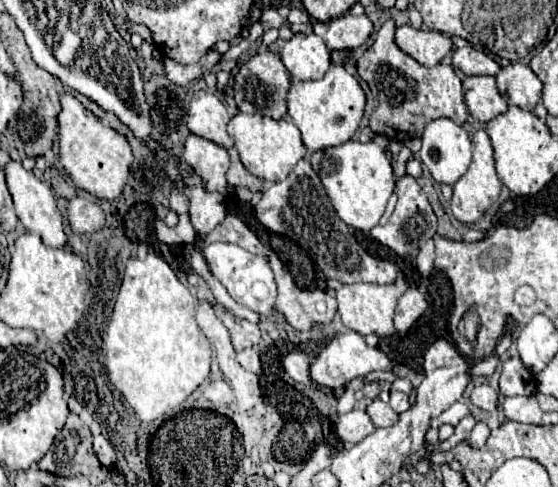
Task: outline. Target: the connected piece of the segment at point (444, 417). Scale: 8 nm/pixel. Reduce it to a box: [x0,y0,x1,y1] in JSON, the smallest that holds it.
[432,402,470,428]

